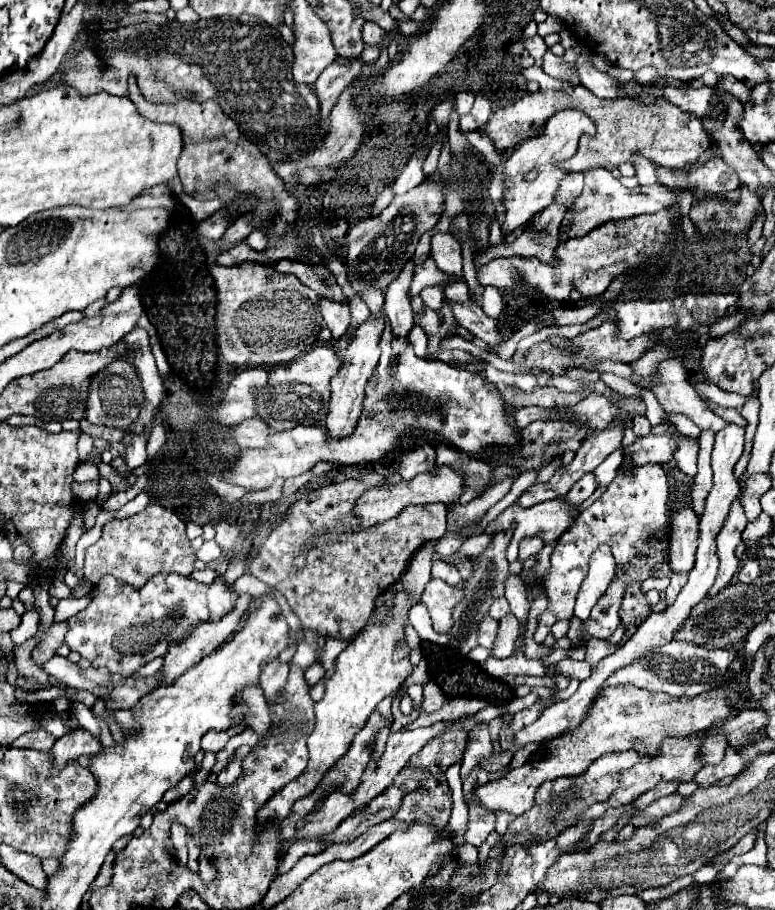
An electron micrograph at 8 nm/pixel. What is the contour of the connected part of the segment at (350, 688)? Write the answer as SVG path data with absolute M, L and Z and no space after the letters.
M398 580L392 588L386 590L390 594L392 606L380 604L370 614L366 626L348 642L348 646L338 654L336 658L336 670L326 680L324 696L314 704L316 714L316 726L312 734L308 736L308 766L304 768L304 774L300 778L294 778L294 782L288 782L280 792L276 792L264 808L258 810L258 826L268 826L270 820L282 822L290 812L298 798L304 798L316 790L316 786L322 782L326 772L348 752L354 736L366 726L368 716L374 712L374 708L386 698L394 696L400 684L412 674L412 662L410 658L404 658L400 662L392 660L392 654L396 652L398 644L406 646L406 634L404 626L408 624L408 612L414 606L410 600L410 594L404 586L404 580Z

